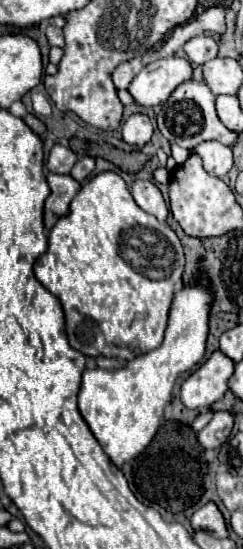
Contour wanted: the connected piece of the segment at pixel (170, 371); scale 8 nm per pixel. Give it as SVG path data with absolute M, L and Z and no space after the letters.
M200 280L194 286L184 286L174 298L164 342L156 350L130 360L128 366L120 370L94 368L84 372L78 408L116 468L122 468L128 460L148 448L160 426L164 406L172 398L178 374L194 368L194 364L202 360L208 336L210 302L212 294L206 288L206 280Z

